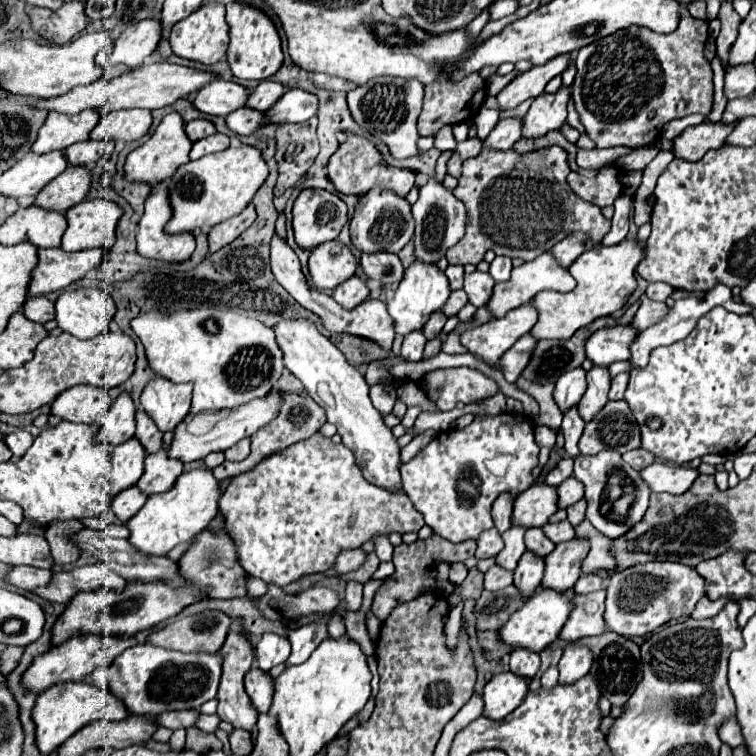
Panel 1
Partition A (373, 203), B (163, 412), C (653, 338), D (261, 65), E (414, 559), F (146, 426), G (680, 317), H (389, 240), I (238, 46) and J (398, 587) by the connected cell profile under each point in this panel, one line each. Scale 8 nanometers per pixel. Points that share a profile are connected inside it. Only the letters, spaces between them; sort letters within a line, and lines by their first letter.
A H
B
C G
D I
E J
F

